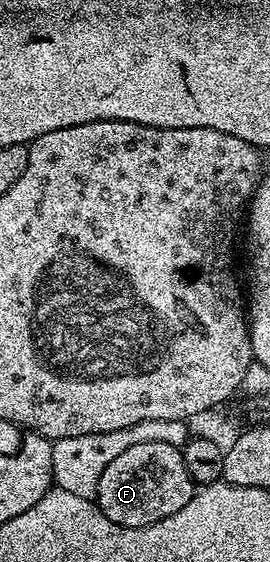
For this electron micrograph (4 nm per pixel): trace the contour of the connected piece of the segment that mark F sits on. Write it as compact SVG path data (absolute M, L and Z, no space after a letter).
M151 441L133 445L106 465L95 503L110 521L123 527L149 527L182 509L194 494L190 473L186 473L184 453L174 445Z

